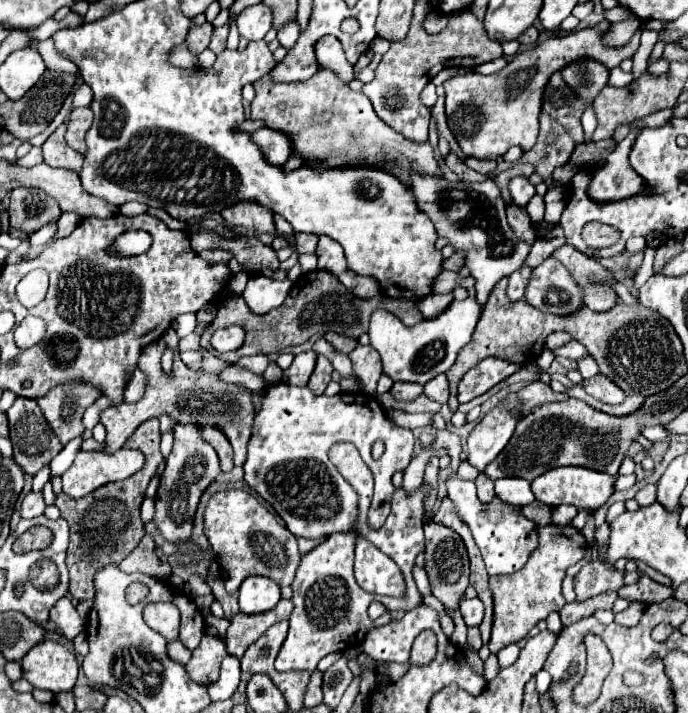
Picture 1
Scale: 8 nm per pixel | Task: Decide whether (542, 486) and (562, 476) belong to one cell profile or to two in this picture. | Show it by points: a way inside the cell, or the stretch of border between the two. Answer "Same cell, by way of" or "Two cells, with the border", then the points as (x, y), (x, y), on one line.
Same cell, by way of (551, 480)

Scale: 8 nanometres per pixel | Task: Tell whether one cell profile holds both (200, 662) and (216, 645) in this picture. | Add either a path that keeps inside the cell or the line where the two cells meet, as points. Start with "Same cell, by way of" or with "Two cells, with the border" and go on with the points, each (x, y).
Same cell, by way of (209, 655)

